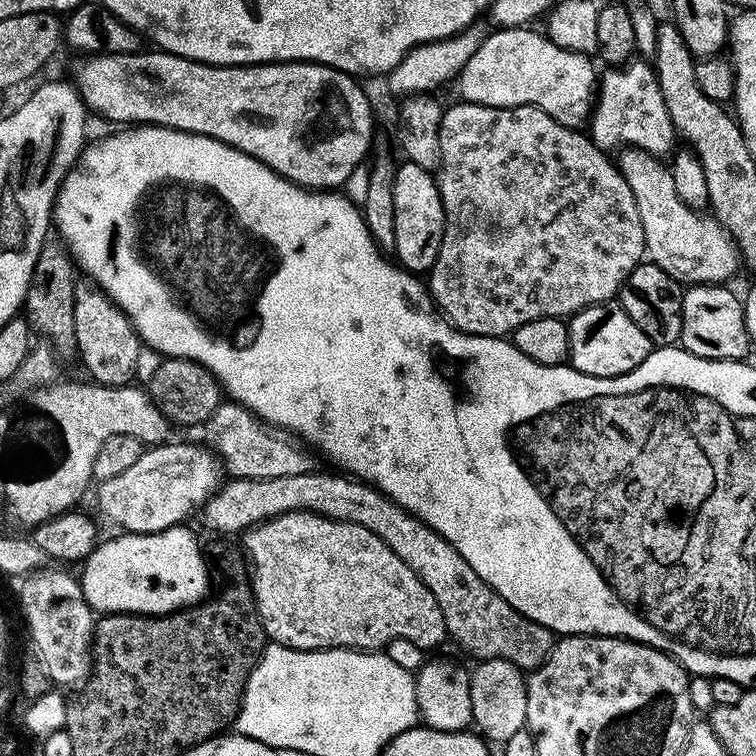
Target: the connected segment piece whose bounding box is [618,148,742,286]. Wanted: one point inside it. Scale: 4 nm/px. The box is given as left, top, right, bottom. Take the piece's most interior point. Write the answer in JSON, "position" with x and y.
{"position":[694,248]}

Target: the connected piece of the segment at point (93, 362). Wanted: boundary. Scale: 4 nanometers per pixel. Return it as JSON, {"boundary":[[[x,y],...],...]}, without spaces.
{"boundary":[[[80,282],[76,286],[74,302],[74,336],[76,352],[89,372],[91,379],[111,388],[122,388],[133,383],[136,375],[138,352],[142,347],[140,335],[128,315],[105,292],[92,282]]]}

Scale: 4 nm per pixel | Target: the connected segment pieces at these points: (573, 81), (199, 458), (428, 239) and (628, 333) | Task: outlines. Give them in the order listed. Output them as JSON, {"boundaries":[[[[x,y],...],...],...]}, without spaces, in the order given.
{"boundaries":[[[[499,27],[485,35],[457,77],[459,97],[465,103],[499,108],[534,105],[560,125],[581,129],[589,121],[598,84],[593,59],[585,53],[562,50],[547,35],[530,29]]],[[[165,442],[149,447],[134,462],[134,466],[128,467],[123,474],[118,474],[115,478],[103,481],[99,485],[100,493],[96,500],[100,503],[100,508],[104,511],[104,516],[108,520],[113,520],[117,524],[117,529],[129,532],[161,532],[167,528],[175,528],[183,525],[188,515],[199,509],[209,496],[220,487],[222,483],[222,465],[215,455],[207,447],[199,448],[196,444],[172,444]]],[[[401,163],[396,168],[394,186],[394,249],[399,267],[413,274],[431,272],[442,246],[444,207],[437,177],[417,164]]],[[[619,303],[592,304],[567,321],[568,360],[571,367],[587,376],[625,376],[654,350],[654,345],[626,314]]]]}

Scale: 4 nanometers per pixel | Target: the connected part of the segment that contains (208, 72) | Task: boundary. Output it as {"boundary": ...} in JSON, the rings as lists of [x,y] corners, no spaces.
{"boundary":[[[141,50],[130,54],[118,54],[117,52],[101,52],[80,58],[72,68],[71,83],[80,91],[85,105],[93,113],[105,116],[108,120],[117,120],[120,126],[139,126],[141,124],[157,124],[163,128],[177,128],[183,132],[193,132],[214,138],[218,142],[228,144],[240,152],[253,156],[258,162],[262,162],[270,170],[277,172],[282,178],[286,178],[291,184],[309,190],[336,190],[344,186],[354,173],[356,167],[365,163],[369,155],[368,147],[372,144],[372,108],[368,105],[368,96],[355,84],[353,77],[347,72],[339,72],[337,68],[331,68],[325,64],[310,64],[307,62],[277,62],[274,64],[245,64],[243,66],[221,66],[218,64],[199,64],[196,60],[187,60],[181,56],[175,56],[169,52],[159,50]]]}

